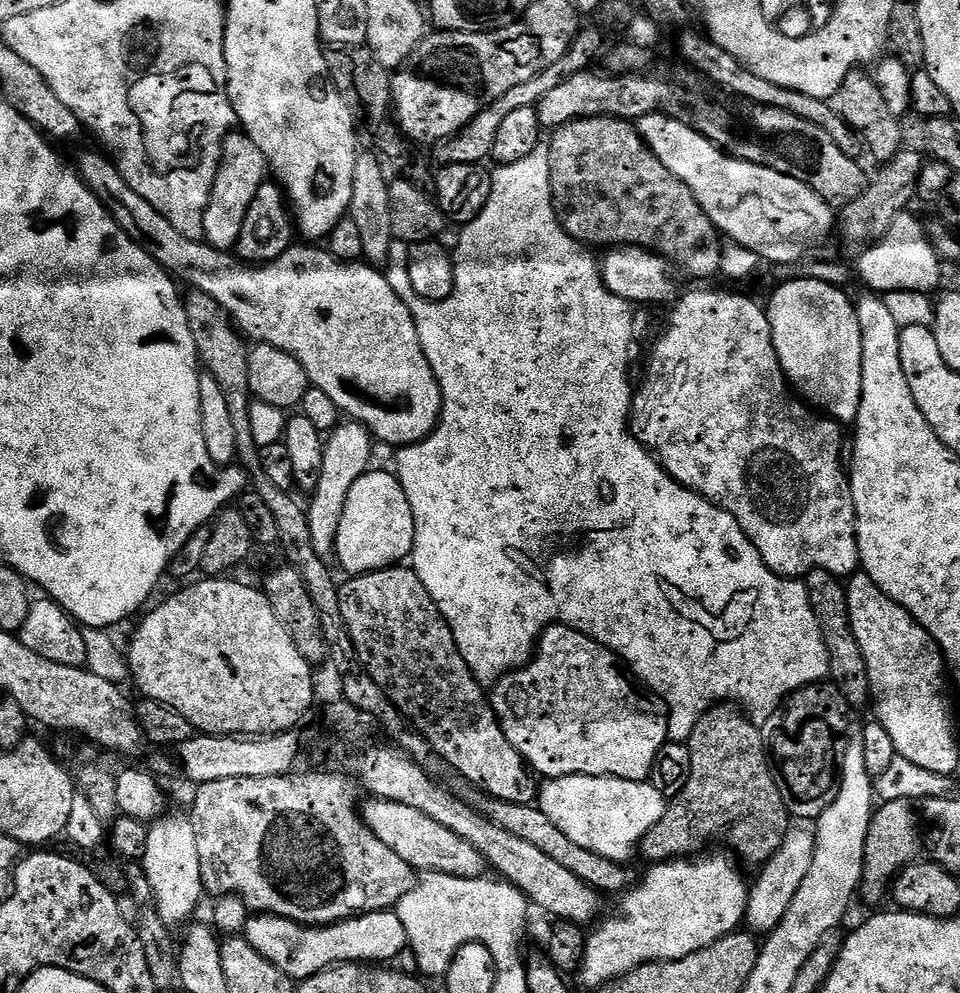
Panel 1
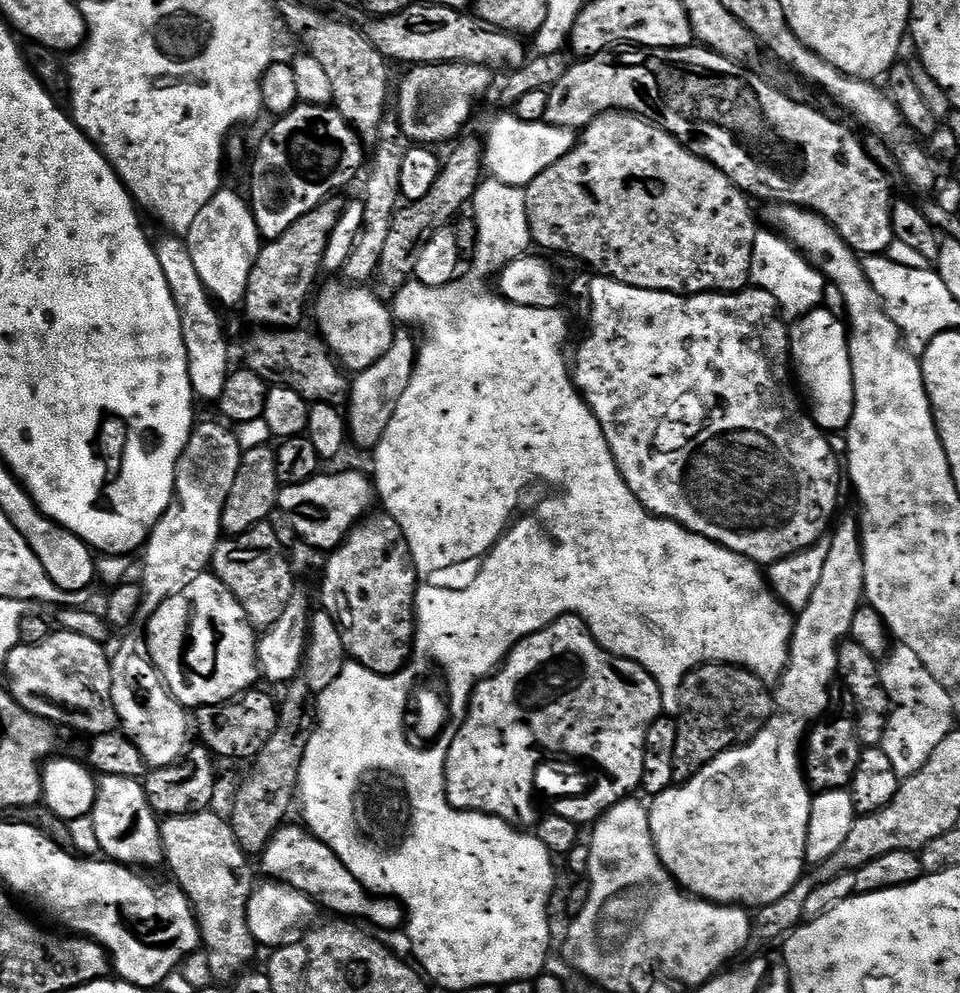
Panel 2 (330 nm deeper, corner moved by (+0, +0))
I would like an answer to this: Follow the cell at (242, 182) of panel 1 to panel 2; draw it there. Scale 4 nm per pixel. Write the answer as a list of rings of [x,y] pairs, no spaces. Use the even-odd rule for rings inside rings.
[[[228,186],[221,187],[214,198],[210,198],[210,202],[198,210],[194,226],[190,226],[186,233],[186,243],[190,258],[194,258],[194,270],[198,270],[198,278],[202,278],[213,301],[221,305],[243,305],[262,247],[262,237],[256,219],[252,217],[251,203],[245,197],[243,200],[238,193],[231,192]]]

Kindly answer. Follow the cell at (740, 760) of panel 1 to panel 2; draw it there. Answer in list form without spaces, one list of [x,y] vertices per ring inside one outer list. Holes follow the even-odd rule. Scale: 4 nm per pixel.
[[[702,664],[690,672],[687,678],[684,679],[683,691],[688,692],[688,701],[684,704],[684,713],[678,719],[679,727],[682,729],[682,736],[688,739],[688,760],[695,766],[703,766],[708,764],[718,754],[722,754],[728,748],[735,748],[742,744],[747,744],[748,741],[753,740],[760,731],[768,725],[768,720],[774,715],[774,707],[772,708],[772,696],[768,693],[769,685],[765,681],[760,680],[752,672],[748,672],[745,668],[738,668],[735,664]]]

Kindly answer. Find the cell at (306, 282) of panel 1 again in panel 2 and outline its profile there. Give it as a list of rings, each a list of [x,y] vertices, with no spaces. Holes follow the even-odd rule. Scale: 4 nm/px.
[[[346,282],[339,283],[328,284],[324,289],[322,289],[323,287],[319,289],[314,300],[317,324],[315,327],[337,361],[349,373],[357,374],[374,366],[387,354],[396,340],[397,321],[394,319],[393,309],[389,305],[387,308],[383,304],[385,301],[375,291],[372,293],[368,286],[351,286]]]

